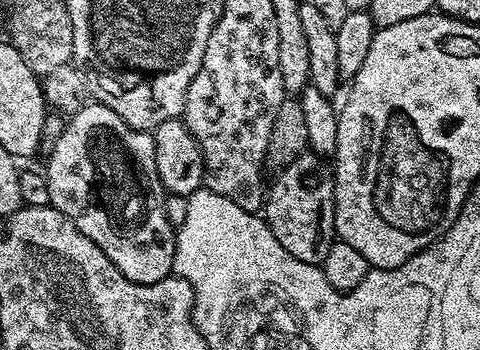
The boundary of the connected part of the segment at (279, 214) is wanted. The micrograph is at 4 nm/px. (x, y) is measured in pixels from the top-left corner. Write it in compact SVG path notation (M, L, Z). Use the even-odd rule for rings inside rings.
M304 152L297 157L292 163L288 163L283 169L277 170L274 182L269 182L268 192L264 197L264 220L270 226L272 235L280 243L280 247L284 247L284 251L288 251L288 255L296 255L296 259L304 259L304 263L312 263L313 265L321 266L324 259L328 259L328 251L332 251L336 240L334 232L334 175L331 166L327 164L323 158L319 157L317 153Z

